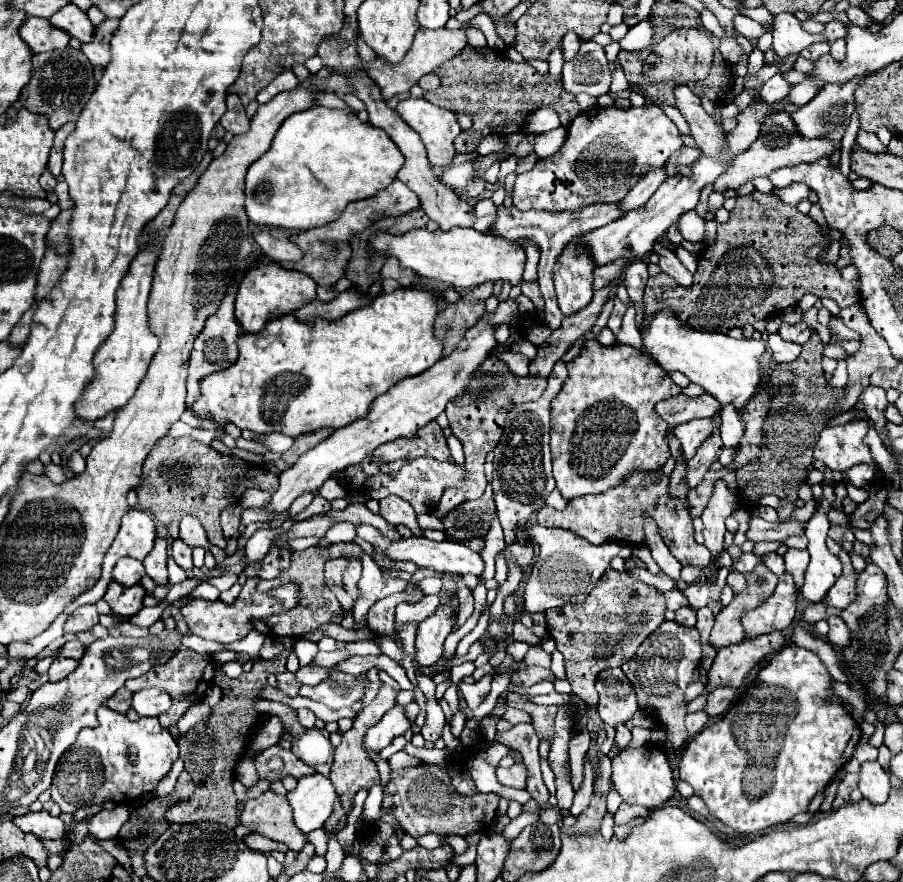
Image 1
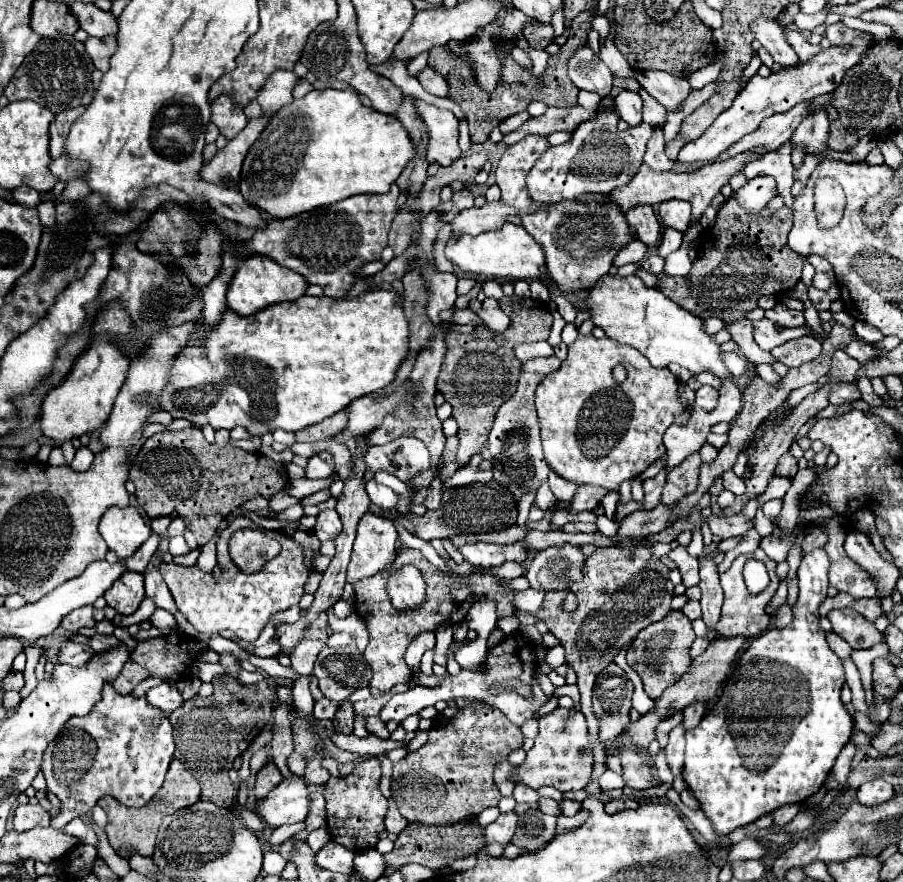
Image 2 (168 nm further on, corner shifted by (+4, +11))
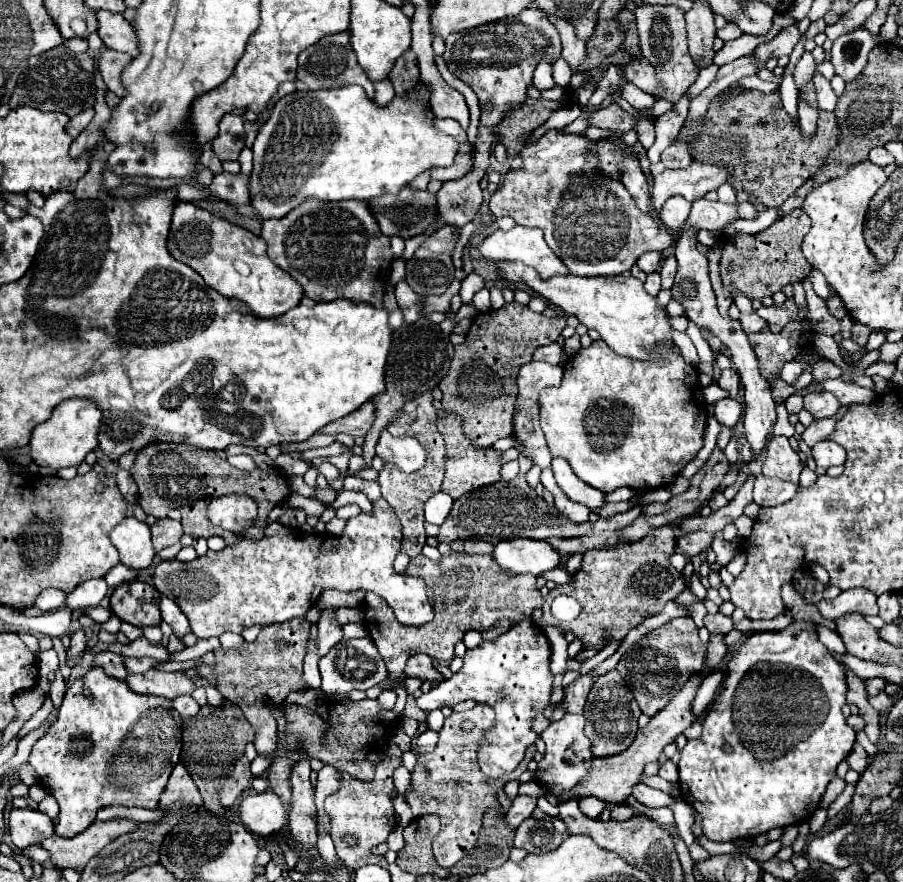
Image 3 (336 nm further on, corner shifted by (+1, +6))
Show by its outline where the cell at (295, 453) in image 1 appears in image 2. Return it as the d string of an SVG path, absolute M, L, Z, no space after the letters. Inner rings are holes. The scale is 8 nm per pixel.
M347 409L327 417L321 423L315 423L315 425L311 425L311 427L295 433L295 435L297 435L297 441L319 441L319 439L333 437L335 433L343 431L345 427L347 427Z

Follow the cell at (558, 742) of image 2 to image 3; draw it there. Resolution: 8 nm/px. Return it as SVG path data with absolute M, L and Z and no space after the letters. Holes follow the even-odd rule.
M566 714L562 720L552 722L540 736L546 742L544 758L538 762L538 768L534 772L534 780L542 784L544 788L550 788L550 794L564 794L566 790L572 790L586 774L590 774L590 762L592 762L592 750L590 740L584 734L586 718L580 714Z

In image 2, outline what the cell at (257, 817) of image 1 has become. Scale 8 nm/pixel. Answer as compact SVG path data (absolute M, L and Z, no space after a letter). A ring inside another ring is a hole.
M269 761L259 773L257 773L257 783L255 783L255 797L259 799L259 797L265 797L275 785L279 785L279 781L281 781L283 777L281 777L281 773L279 773L279 769Z

